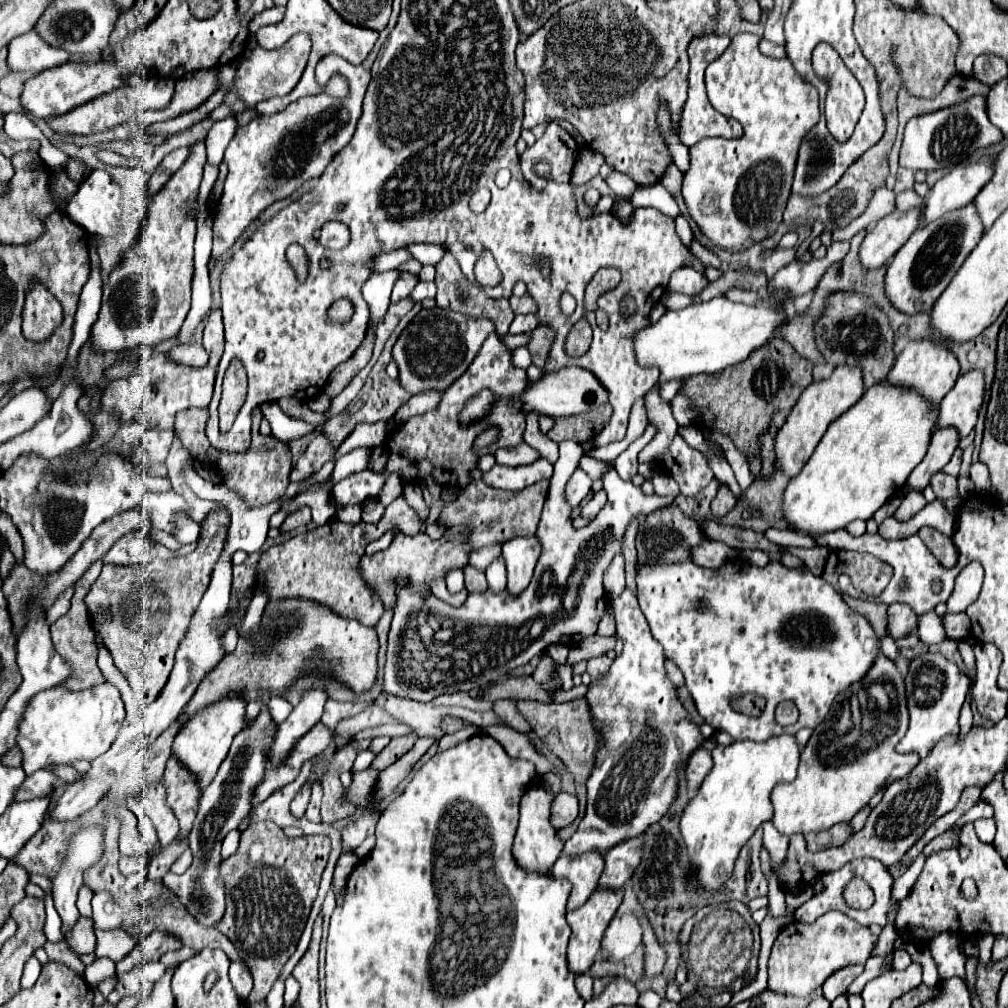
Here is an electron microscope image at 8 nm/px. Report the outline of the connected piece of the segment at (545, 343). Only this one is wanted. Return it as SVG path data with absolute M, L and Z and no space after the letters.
M537 326L531 332L531 340L527 344L527 350L531 352L531 360L535 366L543 368L543 362L545 362L543 358L547 356L551 344L553 344L553 330L549 330L547 326Z

